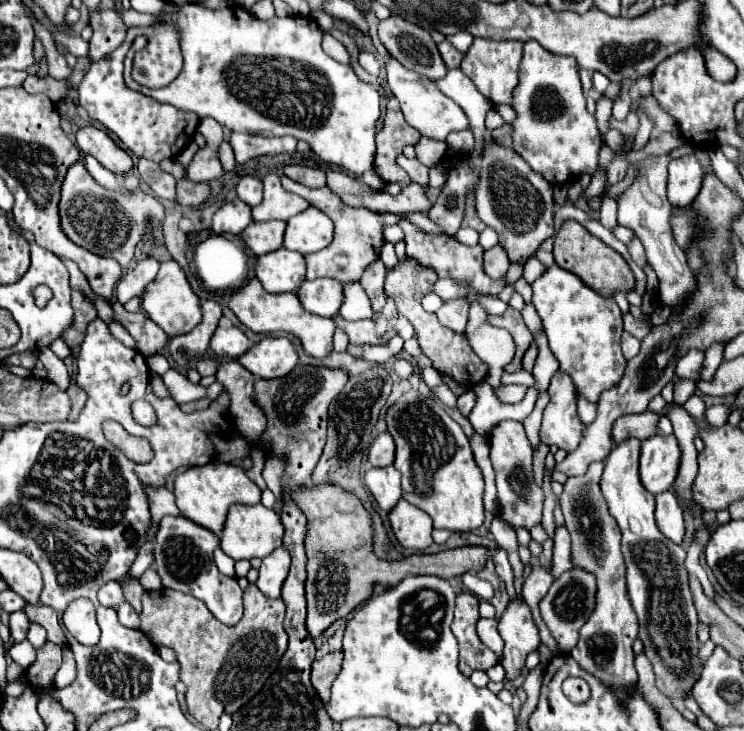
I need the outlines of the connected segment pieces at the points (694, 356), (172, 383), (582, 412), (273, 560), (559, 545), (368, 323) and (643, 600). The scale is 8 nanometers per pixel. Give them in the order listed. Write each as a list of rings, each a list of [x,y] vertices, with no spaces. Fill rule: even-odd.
[[[690,350],[676,364],[678,378],[692,378],[694,382],[698,382],[698,370],[702,366],[702,360],[704,360],[704,354],[700,350]]]
[[[170,368],[166,372],[166,388],[170,390],[172,398],[182,404],[182,402],[192,402],[192,400],[202,400],[202,396],[210,396],[210,400],[214,402],[220,394],[220,390],[224,390],[224,386],[220,382],[214,382],[212,386],[204,388],[200,384],[192,384],[184,374],[180,374],[178,370]]]
[[[578,394],[578,416],[584,424],[592,424],[596,418],[596,404],[586,400],[582,394]]]
[[[282,546],[278,550],[274,550],[270,556],[262,558],[262,566],[260,566],[260,578],[256,582],[256,586],[272,598],[280,598],[280,590],[282,584],[288,576],[288,568],[290,568],[290,556],[288,550],[284,550]]]
[[[562,526],[554,532],[554,554],[552,554],[550,574],[552,574],[554,580],[558,580],[560,574],[564,574],[570,568],[572,568],[572,562],[570,562],[570,534]]]
[[[334,316],[336,326],[344,328],[344,332],[348,334],[350,342],[354,344],[386,344],[384,338],[376,336],[374,332],[374,322],[372,320],[360,320],[360,322],[346,322],[340,316]]]
[[[628,438],[612,448],[604,460],[600,488],[608,502],[610,514],[622,530],[622,554],[628,568],[628,596],[638,614],[638,638],[644,644],[644,654],[650,658],[664,692],[674,700],[682,700],[696,684],[696,670],[700,666],[696,656],[700,646],[696,638],[698,616],[692,604],[688,572],[684,568],[686,552],[658,530],[654,520],[654,496],[640,484],[640,444],[642,442],[636,438]]]

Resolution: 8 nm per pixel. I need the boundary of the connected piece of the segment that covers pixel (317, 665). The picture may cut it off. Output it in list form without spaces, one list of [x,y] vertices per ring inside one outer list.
[[[342,652],[326,654],[324,658],[320,658],[312,664],[312,678],[310,680],[324,704],[328,704],[328,700],[330,700],[330,686],[332,686],[334,678],[338,676],[340,668],[342,668]]]

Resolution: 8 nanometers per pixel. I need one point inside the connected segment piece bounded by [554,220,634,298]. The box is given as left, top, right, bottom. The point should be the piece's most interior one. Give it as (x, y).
(603, 269)

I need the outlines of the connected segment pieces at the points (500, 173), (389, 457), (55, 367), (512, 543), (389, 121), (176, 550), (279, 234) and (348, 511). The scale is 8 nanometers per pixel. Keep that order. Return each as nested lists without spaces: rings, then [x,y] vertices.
[[[500,142],[484,150],[480,184],[476,188],[476,210],[480,220],[498,232],[500,246],[506,250],[510,264],[524,266],[536,254],[538,246],[554,234],[552,184]]]
[[[388,432],[376,436],[374,444],[370,446],[368,460],[372,466],[378,466],[378,468],[390,466],[394,462],[394,440],[392,436],[388,436]]]
[[[50,348],[38,350],[38,358],[40,358],[40,362],[46,366],[46,370],[48,370],[48,380],[54,382],[60,390],[66,390],[68,384],[70,384],[70,376],[68,376],[68,372],[66,372],[64,362],[62,362]]]
[[[494,518],[492,526],[490,526],[490,532],[494,534],[494,540],[498,542],[498,546],[508,552],[510,562],[514,566],[514,576],[522,578],[522,562],[520,562],[520,556],[518,556],[518,544],[516,544],[514,528],[510,528],[504,520]]]
[[[394,96],[388,98],[384,126],[376,134],[376,160],[374,168],[378,170],[380,178],[386,182],[402,182],[404,186],[410,184],[408,174],[396,164],[396,158],[402,154],[406,144],[416,144],[420,140],[420,132],[412,128],[400,110],[400,104]]]
[[[164,516],[158,524],[158,540],[156,540],[156,550],[154,550],[154,566],[156,572],[162,578],[164,588],[172,588],[172,590],[180,590],[184,594],[192,594],[194,598],[202,600],[208,610],[214,614],[214,618],[218,618],[220,622],[232,626],[242,618],[242,588],[238,586],[236,578],[228,578],[224,574],[220,574],[220,570],[216,568],[214,560],[212,560],[212,552],[218,548],[218,536],[202,526],[198,526],[196,522],[184,518],[184,516]]]
[[[270,220],[270,222],[252,222],[242,234],[240,238],[244,240],[244,244],[256,254],[268,254],[272,250],[282,248],[284,242],[284,230],[286,230],[286,222],[280,220]]]
[[[332,484],[310,486],[296,492],[298,506],[308,518],[308,534],[304,540],[306,546],[306,600],[308,616],[306,630],[316,640],[332,622],[350,614],[356,606],[366,602],[372,596],[374,584],[394,588],[408,576],[440,576],[444,580],[458,578],[466,572],[482,572],[490,550],[486,546],[462,546],[454,550],[444,550],[438,554],[412,554],[408,560],[380,560],[374,554],[372,542],[372,516],[366,512],[362,502],[334,488]]]

